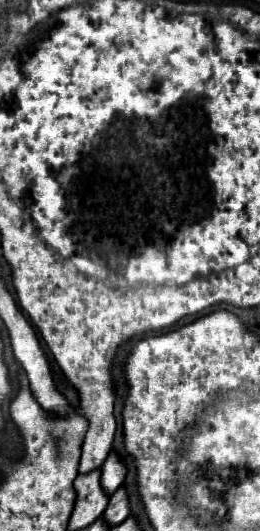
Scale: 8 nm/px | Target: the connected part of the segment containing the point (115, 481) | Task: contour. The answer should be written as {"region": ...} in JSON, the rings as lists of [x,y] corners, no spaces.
{"region":[[[109,454],[109,458],[101,466],[101,488],[105,490],[107,496],[111,496],[121,486],[123,478],[125,478],[125,472],[127,470],[121,464],[121,460],[115,454]]]}

